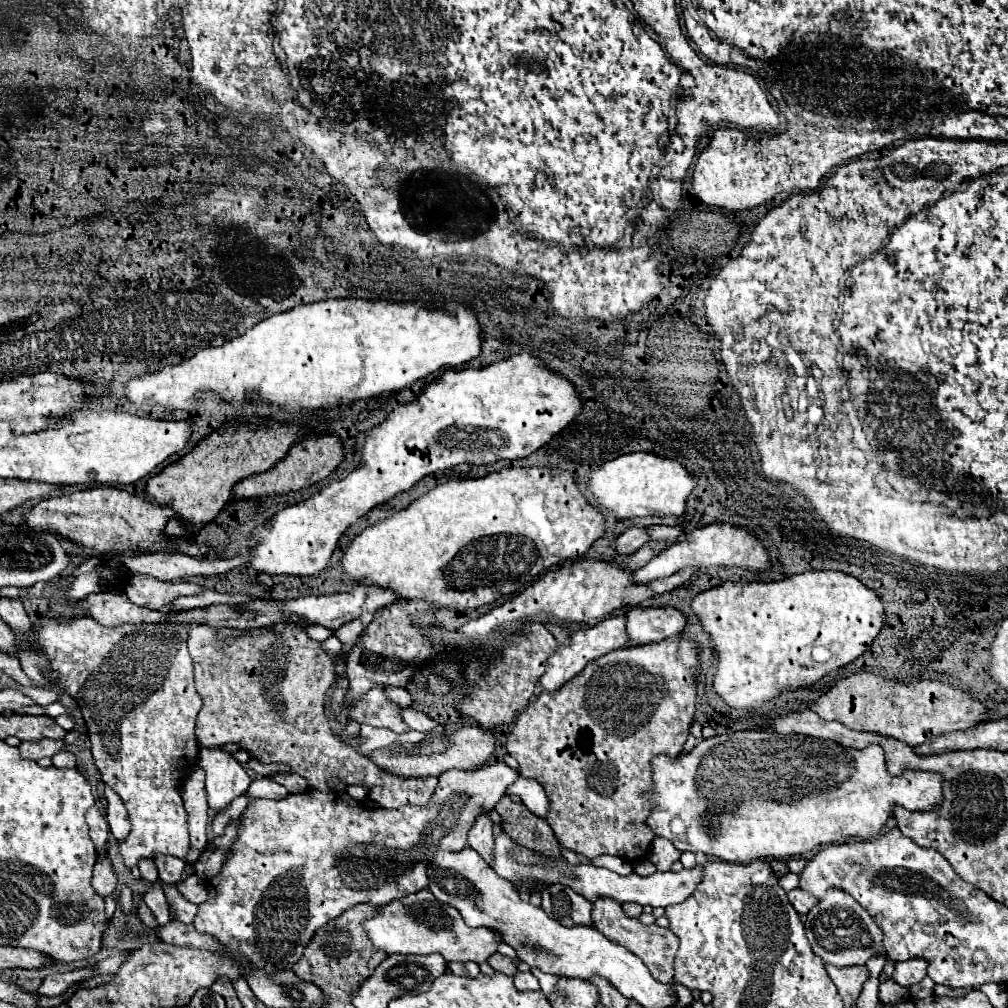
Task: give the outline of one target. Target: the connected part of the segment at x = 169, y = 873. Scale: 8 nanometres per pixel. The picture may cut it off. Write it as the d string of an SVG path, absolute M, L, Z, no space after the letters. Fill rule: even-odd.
M156 855L154 863L156 863L160 879L164 883L176 883L176 881L180 881L180 875L182 875L182 871L186 867L186 863L182 859L168 857L168 855Z

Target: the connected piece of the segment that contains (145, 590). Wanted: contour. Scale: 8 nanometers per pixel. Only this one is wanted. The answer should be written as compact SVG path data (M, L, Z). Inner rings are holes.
M132 575L126 585L126 595L140 607L164 607L180 595L200 593L200 585L188 581L160 581L150 575Z

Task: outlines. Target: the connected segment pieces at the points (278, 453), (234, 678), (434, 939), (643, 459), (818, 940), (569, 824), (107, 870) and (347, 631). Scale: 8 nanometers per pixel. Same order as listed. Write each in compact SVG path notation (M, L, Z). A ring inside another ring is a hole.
M226 423L220 431L208 435L202 439L188 455L184 455L180 461L164 467L156 477L148 479L146 495L162 505L174 509L176 515L168 521L168 537L192 537L198 533L206 523L210 523L218 511L224 507L224 503L232 495L232 487L256 473L262 473L270 469L280 457L286 455L290 445L302 435L308 433L306 427L296 425L240 425L240 423ZM184 517L184 523L190 523L190 529L180 523Z
M278 623L272 625L274 633L258 633L244 635L240 639L218 641L214 637L214 629L206 625L196 625L194 631L188 633L188 649L194 659L194 677L196 691L200 693L204 707L198 713L196 721L196 739L202 747L236 743L244 751L250 753L250 759L260 761L262 765L284 763L290 767L288 773L296 773L308 781L308 785L316 791L330 791L330 781L340 779L342 783L360 785L368 791L368 797L376 801L380 807L396 809L402 805L426 805L432 797L432 791L438 783L436 777L420 777L420 779L402 779L382 769L376 769L372 761L364 755L356 753L352 747L344 745L340 737L332 735L328 717L324 713L324 695L332 685L336 671L334 659L320 649L320 643L312 641L300 625Z
M422 889L420 893L412 893L408 897L390 901L382 905L380 911L364 921L364 931L376 949L384 953L418 953L430 955L440 953L448 963L450 961L474 961L484 963L498 947L500 933L492 929L472 929L464 923L458 909L452 905L444 905L432 897L432 891Z
M630 453L604 463L590 473L588 491L596 505L612 513L616 521L632 517L680 517L684 513L686 497L696 487L688 471L670 459L660 459L652 453Z
M828 889L824 899L806 915L806 937L812 945L812 951L822 957L824 961L838 961L842 967L848 965L864 965L870 957L886 955L882 943L882 929L876 921L854 901L850 895L842 893L840 889Z
M672 637L664 639L660 643L652 645L640 645L640 647L624 647L618 651L610 651L596 661L592 661L584 671L580 671L572 681L564 683L560 691L554 693L540 693L538 699L518 717L514 727L510 729L506 749L508 753L520 763L520 775L522 777L532 777L536 779L544 789L550 799L550 813L546 821L554 829L558 841L566 845L568 849L582 853L588 859L594 859L598 855L616 855L628 863L636 863L636 859L646 859L650 853L650 843L654 839L652 829L644 825L644 819L648 819L648 813L652 813L652 801L648 801L646 793L652 791L652 757L656 755L668 755L668 757L678 757L682 753L682 745L686 743L690 735L690 725L694 719L694 705L696 705L696 675L700 671L698 659L696 659L696 643L692 639L682 639L682 637Z
M100 857L94 867L92 887L100 897L108 897L116 887L116 875L112 873L112 863L108 857Z
M356 619L356 621L344 625L342 629L338 629L338 631L334 633L334 635L342 641L342 651L338 653L338 661L336 661L336 663L346 663L346 655L348 655L348 651L352 649L352 645L356 645L362 629L364 629L364 627L362 627L360 619Z

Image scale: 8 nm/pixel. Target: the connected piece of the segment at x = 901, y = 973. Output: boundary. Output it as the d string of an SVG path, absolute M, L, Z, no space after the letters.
M908 959L904 963L896 963L894 981L902 987L910 987L926 977L926 961L924 959Z

